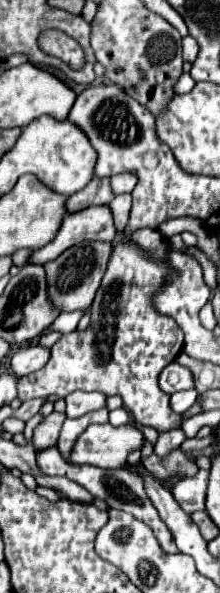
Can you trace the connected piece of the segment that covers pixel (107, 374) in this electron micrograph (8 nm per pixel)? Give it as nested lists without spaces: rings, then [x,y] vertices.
[[[121,241],[113,249],[113,257],[109,259],[109,269],[105,271],[101,287],[91,305],[89,329],[63,335],[51,347],[51,357],[45,367],[39,369],[37,373],[31,373],[19,379],[17,397],[21,401],[29,401],[29,399],[47,397],[47,395],[65,397],[73,391],[99,391],[103,395],[119,395],[123,399],[123,407],[129,409],[133,419],[141,425],[149,425],[157,431],[171,431],[181,427],[181,415],[177,415],[169,407],[169,395],[159,389],[161,371],[169,363],[173,363],[183,349],[183,333],[179,325],[169,317],[161,317],[151,305],[151,295],[163,283],[165,275],[167,275],[165,263],[151,263],[149,257],[145,257],[135,245]]]

